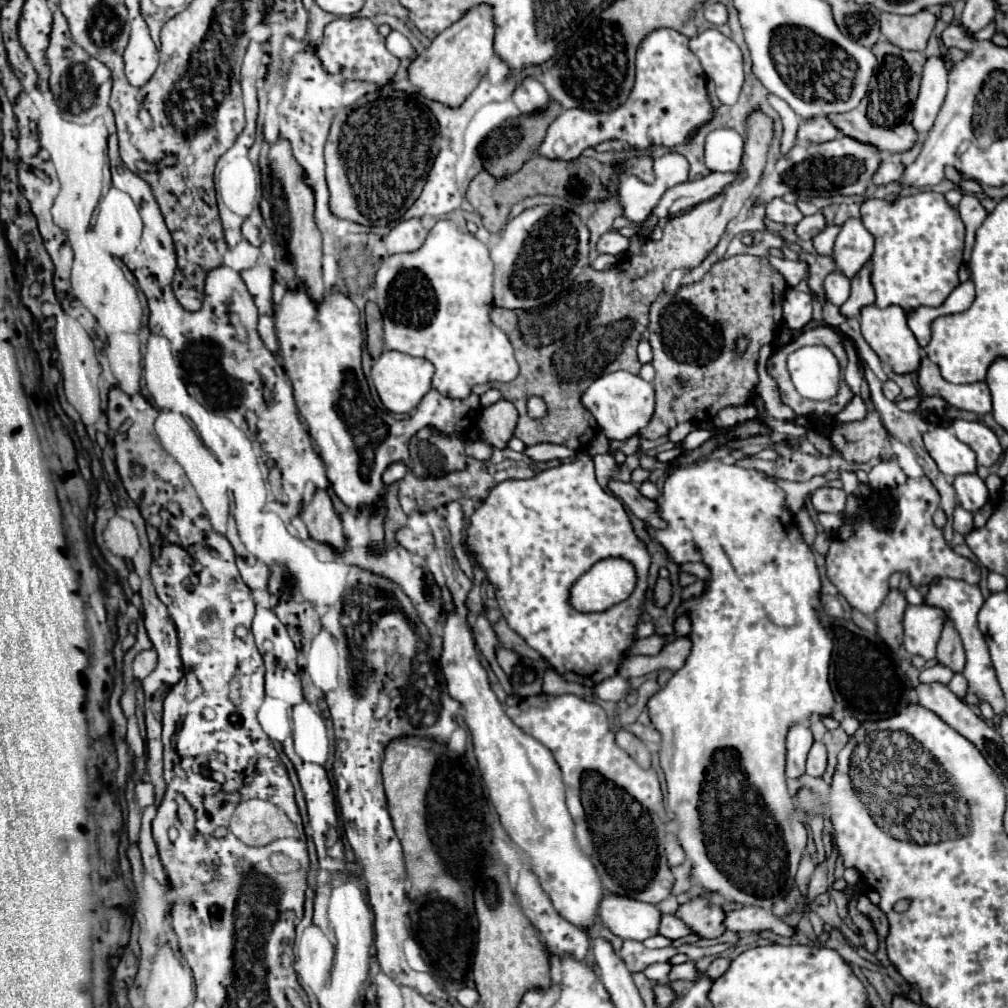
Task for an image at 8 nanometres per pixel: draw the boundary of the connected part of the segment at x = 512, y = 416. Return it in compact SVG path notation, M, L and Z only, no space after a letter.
M500 400L488 408L482 410L480 414L482 422L478 420L478 426L482 430L482 436L488 440L488 444L492 444L494 448L506 448L508 440L514 434L516 428L516 420L518 420L518 412L514 408L512 402L508 400Z

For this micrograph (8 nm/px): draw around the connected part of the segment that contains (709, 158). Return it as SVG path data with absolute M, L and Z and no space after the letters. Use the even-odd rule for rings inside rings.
M712 130L706 136L706 168L710 172L736 172L742 162L742 136L734 130Z

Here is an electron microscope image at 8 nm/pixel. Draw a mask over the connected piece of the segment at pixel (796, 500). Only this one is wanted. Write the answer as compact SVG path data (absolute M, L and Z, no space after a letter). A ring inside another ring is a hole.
M814 476L808 482L788 482L788 480L774 480L774 482L778 482L778 486L782 486L782 490L786 492L786 504L794 514L804 506L804 500L812 490L828 484L824 476Z

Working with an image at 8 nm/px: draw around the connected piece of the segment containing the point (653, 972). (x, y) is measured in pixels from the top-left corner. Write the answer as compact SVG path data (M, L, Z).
M658 962L658 964L650 964L644 974L650 978L650 980L658 980L658 982L664 982L668 980L668 972L672 970L672 964L670 962Z

